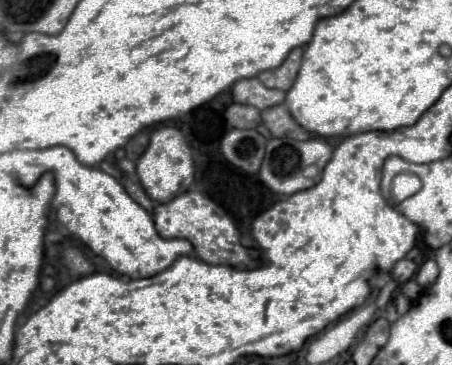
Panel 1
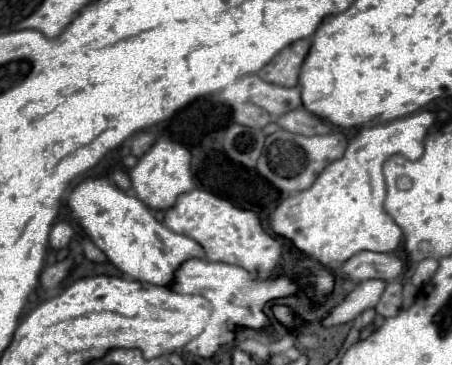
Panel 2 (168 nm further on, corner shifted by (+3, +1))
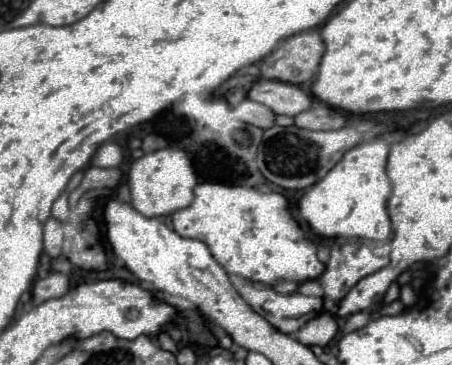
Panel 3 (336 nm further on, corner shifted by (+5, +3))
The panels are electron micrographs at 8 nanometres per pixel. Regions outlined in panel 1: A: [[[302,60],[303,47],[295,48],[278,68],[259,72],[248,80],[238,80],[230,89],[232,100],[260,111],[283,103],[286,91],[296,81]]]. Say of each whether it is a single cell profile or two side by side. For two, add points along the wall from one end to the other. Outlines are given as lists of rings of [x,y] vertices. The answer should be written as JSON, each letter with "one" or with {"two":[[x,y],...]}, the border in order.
{"A":{"two":[[256,77],[266,86],[281,90],[284,93]]}}

